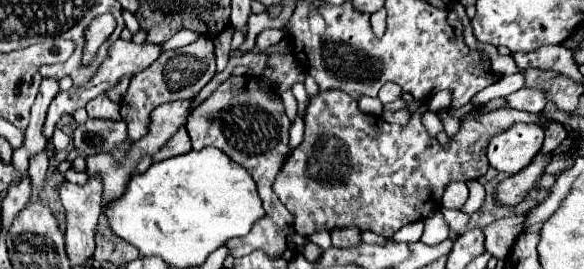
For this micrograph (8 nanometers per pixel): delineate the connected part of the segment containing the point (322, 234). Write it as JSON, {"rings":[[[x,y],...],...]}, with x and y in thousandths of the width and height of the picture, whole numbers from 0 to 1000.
{"rings":[[[541,859],[541,866],[527,874],[527,896],[531,896],[531,903],[538,903],[545,926],[551,926],[551,941],[555,941],[558,926],[565,926],[565,918],[568,918],[562,859]]]}

